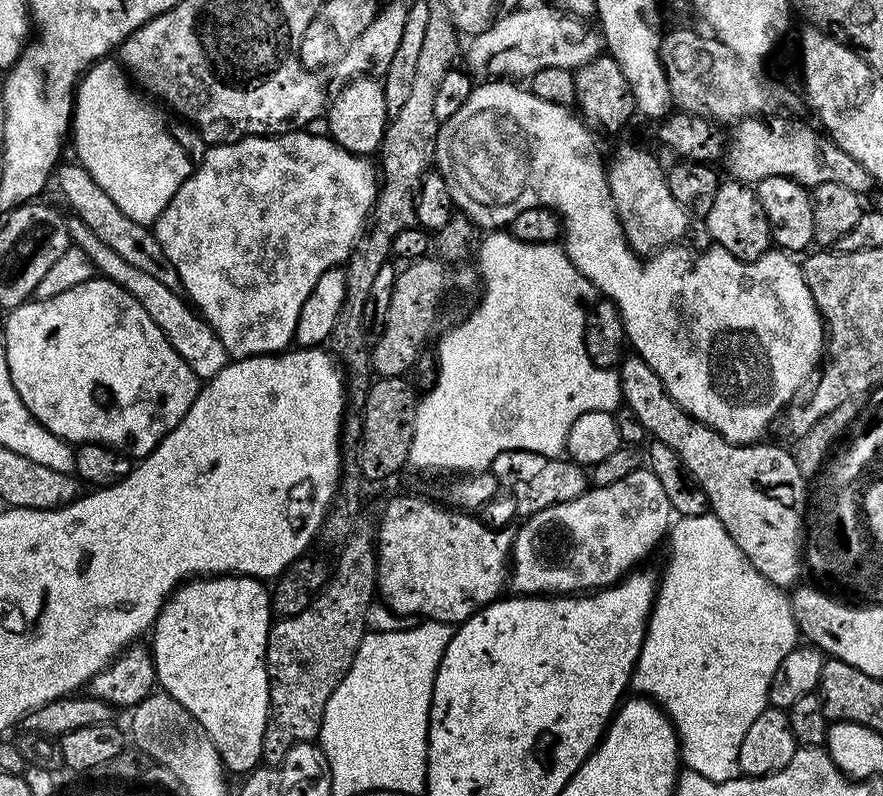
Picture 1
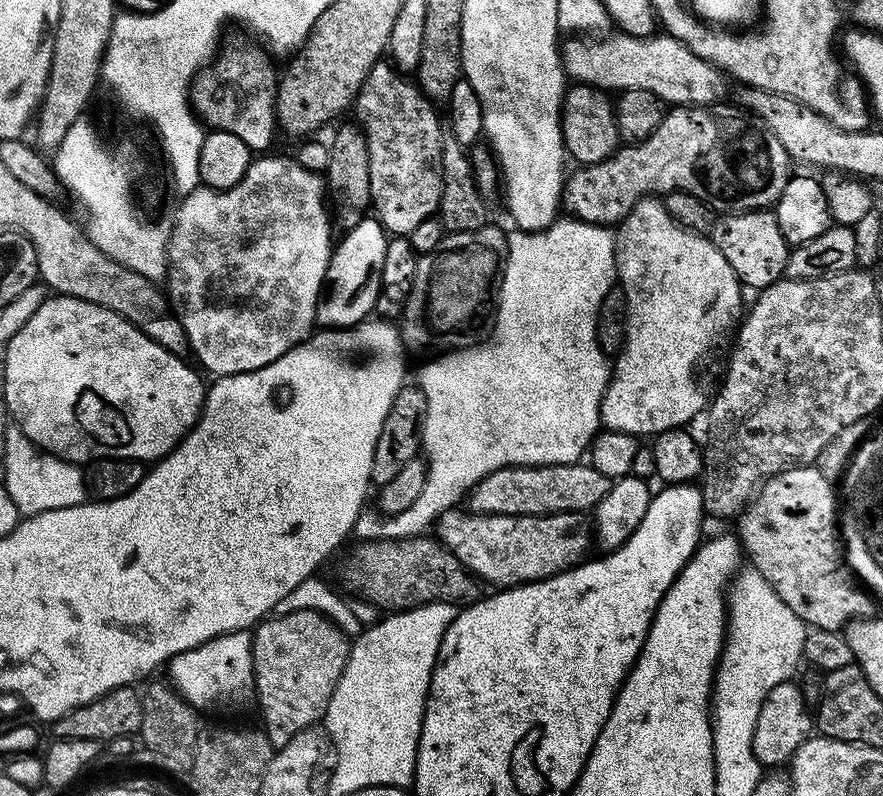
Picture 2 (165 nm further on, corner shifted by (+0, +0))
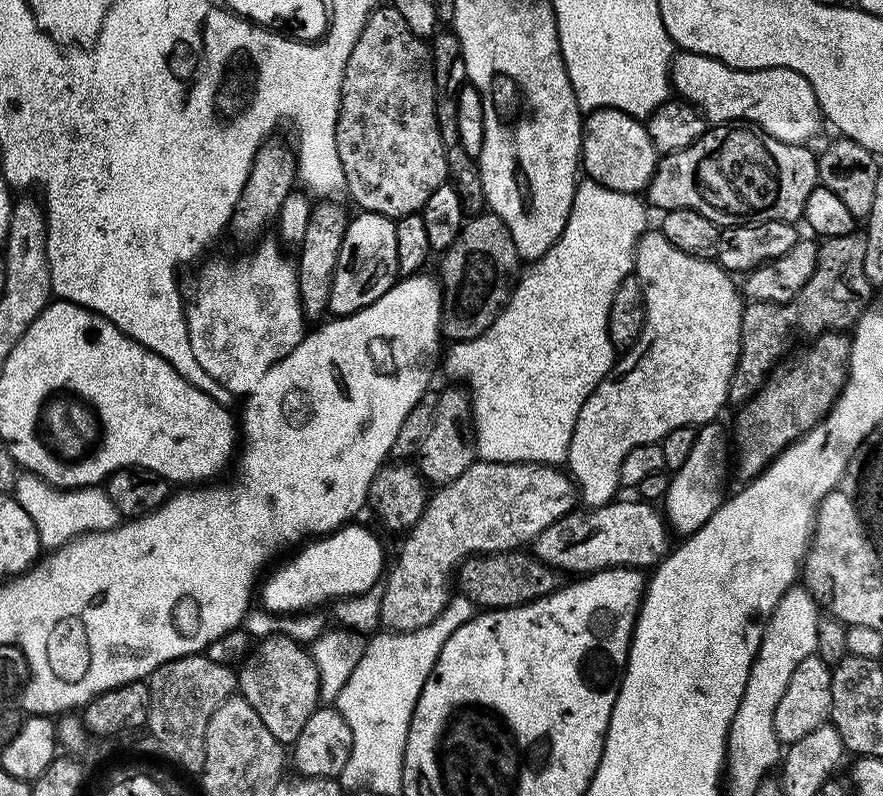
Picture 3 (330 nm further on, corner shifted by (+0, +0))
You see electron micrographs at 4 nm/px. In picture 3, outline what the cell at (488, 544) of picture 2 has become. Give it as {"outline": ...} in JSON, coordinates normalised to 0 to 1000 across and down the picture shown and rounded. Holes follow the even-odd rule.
{"outline":[[[699,626],[681,638],[657,642],[641,644],[607,673],[605,697],[615,709],[639,721],[681,719],[683,714],[734,716],[746,709],[759,692],[759,658],[742,632],[724,626]]]}

